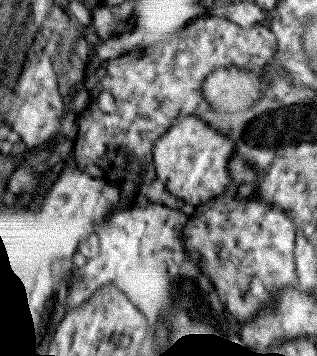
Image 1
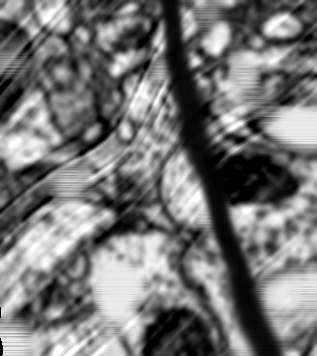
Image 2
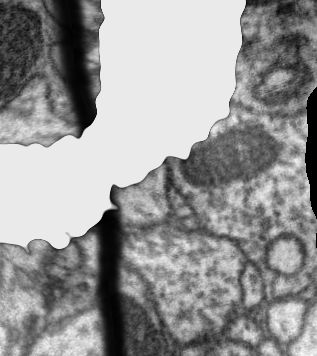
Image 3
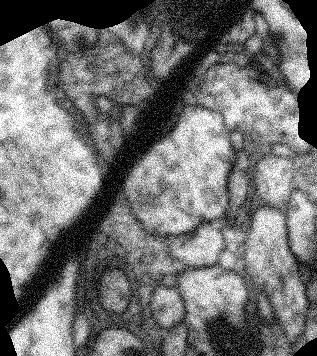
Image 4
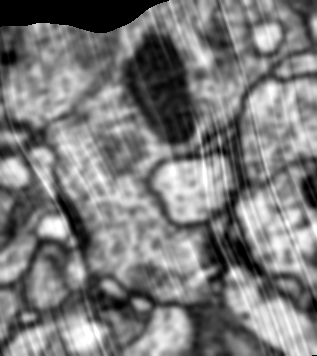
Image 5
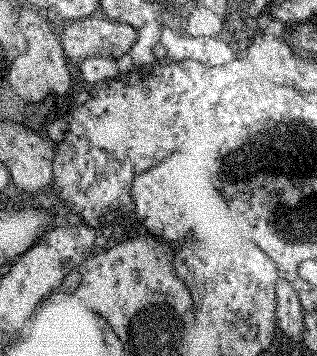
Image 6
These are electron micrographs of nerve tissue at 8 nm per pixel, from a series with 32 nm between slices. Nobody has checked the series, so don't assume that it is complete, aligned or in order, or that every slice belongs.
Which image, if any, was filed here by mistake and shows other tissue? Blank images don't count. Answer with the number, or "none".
4

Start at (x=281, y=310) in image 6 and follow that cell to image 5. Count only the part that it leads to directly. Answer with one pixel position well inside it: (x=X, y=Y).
(x=304, y=61)

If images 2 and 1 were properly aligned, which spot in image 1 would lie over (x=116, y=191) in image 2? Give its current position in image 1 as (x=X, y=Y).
(x=109, y=166)

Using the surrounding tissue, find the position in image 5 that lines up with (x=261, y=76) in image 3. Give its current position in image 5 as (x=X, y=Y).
(x=75, y=69)

